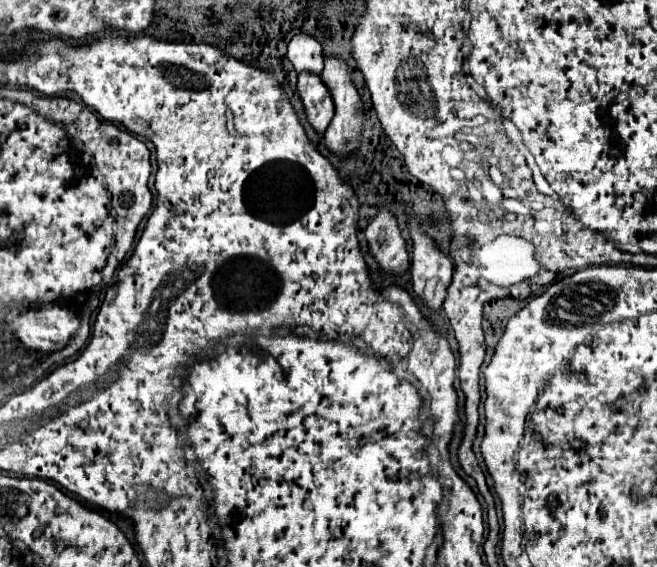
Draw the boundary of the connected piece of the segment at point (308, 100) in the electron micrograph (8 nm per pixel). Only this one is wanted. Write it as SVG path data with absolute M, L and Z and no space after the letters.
M301 73L297 81L297 91L303 101L307 121L313 125L317 133L325 133L333 119L333 101L329 95L329 89L323 85L319 75L313 73Z

